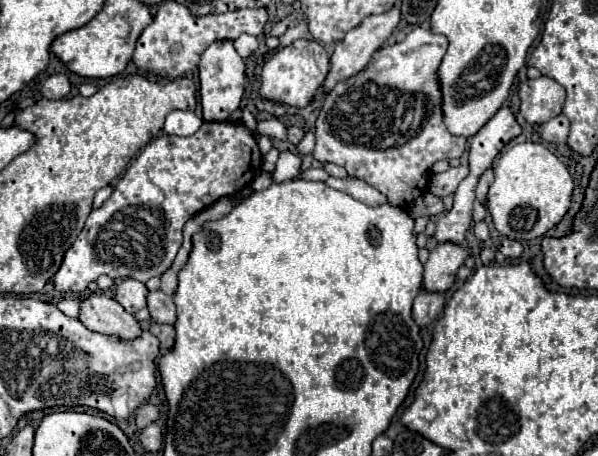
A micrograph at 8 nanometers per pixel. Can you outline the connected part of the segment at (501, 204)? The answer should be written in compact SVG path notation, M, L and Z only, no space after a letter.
M523 142L507 148L495 170L495 182L487 194L487 210L499 234L511 240L533 240L557 226L571 206L573 178L565 164L545 146Z

